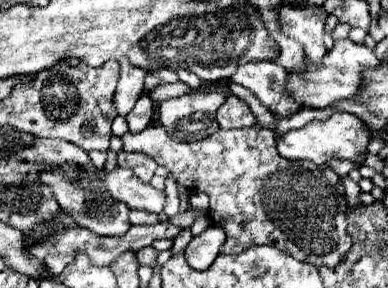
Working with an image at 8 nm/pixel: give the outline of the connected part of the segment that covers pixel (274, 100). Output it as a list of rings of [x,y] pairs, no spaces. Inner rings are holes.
[[[253,60],[247,64],[239,64],[231,82],[245,86],[251,90],[263,106],[273,110],[277,116],[295,114],[301,104],[293,100],[287,90],[289,72],[283,66],[277,66],[273,60]]]

